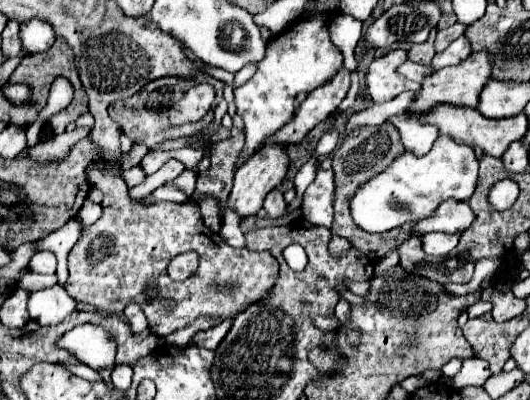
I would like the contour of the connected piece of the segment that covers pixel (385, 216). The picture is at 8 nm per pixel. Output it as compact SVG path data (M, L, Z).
M439 135L431 151L417 157L411 151L403 151L393 163L387 165L377 177L371 177L349 199L353 223L369 233L385 233L405 223L431 217L439 203L447 199L469 201L477 187L479 161L473 149L465 143L457 143L449 135Z

